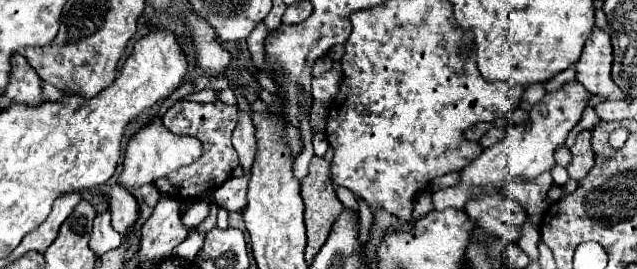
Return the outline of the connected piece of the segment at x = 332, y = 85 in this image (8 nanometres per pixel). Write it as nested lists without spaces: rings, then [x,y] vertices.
[[[327,70],[321,76],[313,76],[311,80],[311,94],[313,100],[319,102],[333,102],[337,90],[341,84],[341,72],[337,70]]]

